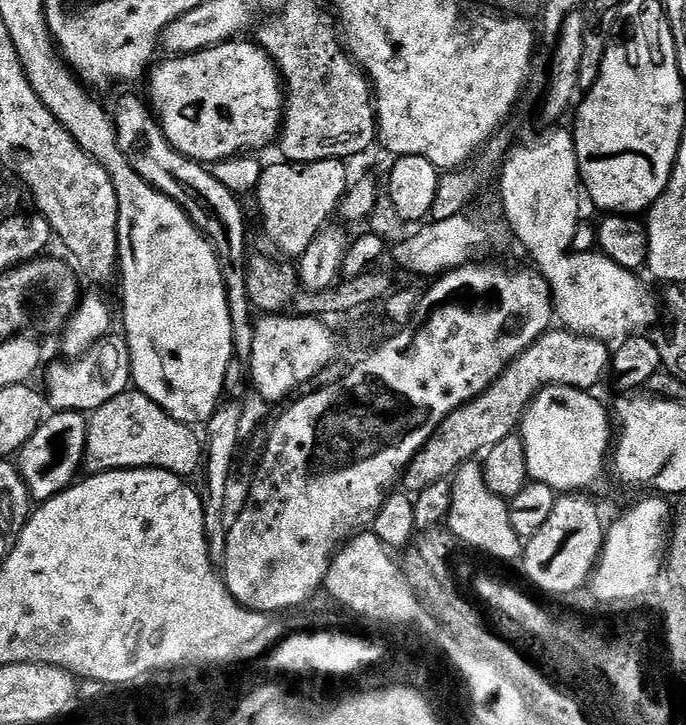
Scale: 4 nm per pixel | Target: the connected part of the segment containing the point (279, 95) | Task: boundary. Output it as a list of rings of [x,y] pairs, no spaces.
[[[236,38],[231,42],[203,48],[200,52],[168,58],[172,60],[165,64],[157,63],[147,77],[146,96],[156,119],[160,121],[160,127],[164,129],[164,137],[172,143],[174,150],[205,166],[228,160],[232,156],[259,153],[259,148],[267,144],[275,145],[280,134],[286,107],[286,88],[280,69],[259,44],[243,44],[242,41]]]

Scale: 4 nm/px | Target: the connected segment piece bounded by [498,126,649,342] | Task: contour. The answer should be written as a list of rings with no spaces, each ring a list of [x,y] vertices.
[[[550,126],[552,128],[544,130],[540,135],[523,143],[517,143],[507,154],[507,157],[500,169],[498,176],[498,185],[500,184],[500,198],[502,200],[502,208],[504,210],[504,220],[508,225],[509,231],[513,232],[517,240],[522,244],[523,248],[530,253],[532,259],[536,260],[535,267],[538,269],[548,287],[552,290],[552,303],[554,305],[555,315],[558,317],[565,329],[569,332],[578,332],[582,336],[593,336],[596,340],[605,342],[616,342],[621,338],[627,337],[629,334],[639,333],[641,330],[647,329],[648,324],[648,288],[639,280],[637,273],[631,268],[623,268],[618,266],[609,256],[601,254],[599,251],[580,252],[577,256],[567,256],[566,250],[572,244],[572,235],[576,232],[576,218],[580,214],[580,206],[578,204],[581,196],[582,200],[582,185],[580,182],[579,172],[577,170],[576,147],[573,144],[573,138],[569,129],[556,128],[560,126]]]

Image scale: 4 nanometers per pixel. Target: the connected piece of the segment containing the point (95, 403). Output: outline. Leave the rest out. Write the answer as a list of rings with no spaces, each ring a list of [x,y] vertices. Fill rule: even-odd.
[[[110,334],[100,340],[87,355],[73,360],[61,360],[52,365],[46,376],[48,402],[57,412],[90,414],[129,389],[132,381],[132,359],[127,339]]]

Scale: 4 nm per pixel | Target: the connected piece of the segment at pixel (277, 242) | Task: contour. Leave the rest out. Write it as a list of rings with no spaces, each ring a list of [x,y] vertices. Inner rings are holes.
[[[323,160],[309,164],[279,162],[268,164],[260,175],[254,199],[260,203],[264,232],[284,258],[299,258],[325,230],[328,219],[339,209],[349,187],[348,164],[342,160]]]

